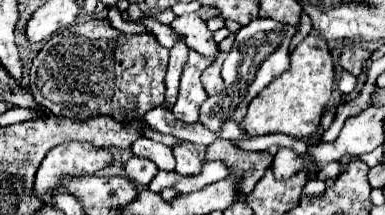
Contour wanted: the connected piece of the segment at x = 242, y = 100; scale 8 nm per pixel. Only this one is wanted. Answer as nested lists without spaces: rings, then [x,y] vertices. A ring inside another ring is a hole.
[[[257,18],[235,34],[235,44],[233,44],[231,52],[227,54],[223,68],[221,68],[225,88],[223,88],[223,92],[209,98],[201,106],[199,122],[207,130],[219,132],[221,122],[225,122],[225,120],[241,122],[245,118],[245,110],[247,110],[249,102],[257,96],[257,92],[261,92],[265,88],[265,84],[269,84],[273,78],[277,78],[285,68],[289,68],[289,42],[291,42],[293,34],[295,34],[293,26],[281,24],[281,22],[275,22],[269,18]]]

